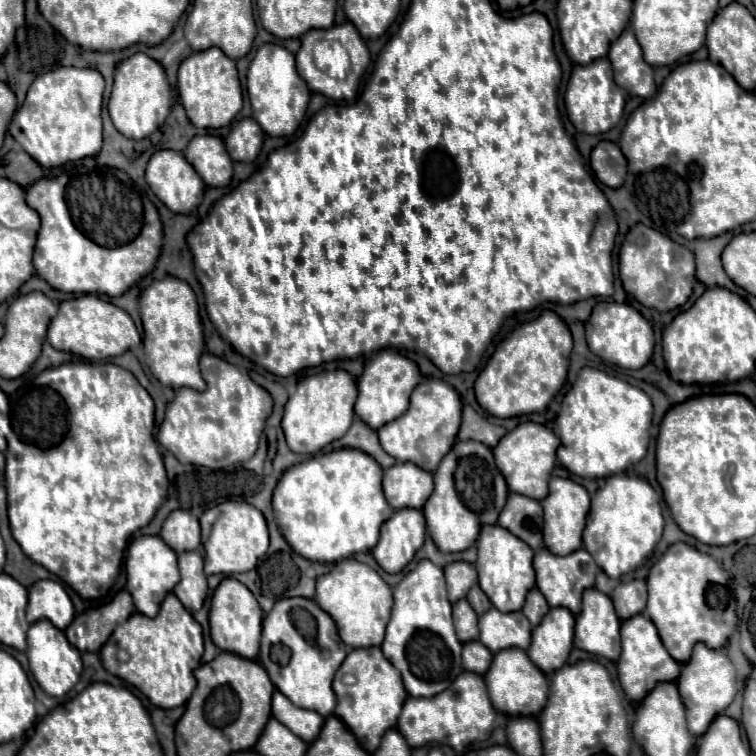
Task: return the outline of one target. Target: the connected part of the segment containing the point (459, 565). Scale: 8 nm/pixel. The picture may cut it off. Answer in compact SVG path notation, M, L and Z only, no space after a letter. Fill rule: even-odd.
M453 562L445 568L445 580L447 580L447 592L449 602L455 604L459 598L465 598L469 588L477 584L477 570L467 562Z

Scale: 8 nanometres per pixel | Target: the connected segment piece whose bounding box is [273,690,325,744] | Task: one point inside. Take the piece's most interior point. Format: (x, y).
(306, 724)

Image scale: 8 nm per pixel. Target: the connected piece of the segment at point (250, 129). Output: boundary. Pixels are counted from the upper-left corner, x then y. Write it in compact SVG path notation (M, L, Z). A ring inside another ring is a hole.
M243 118L231 126L229 136L225 138L227 152L237 162L253 162L261 152L265 132L253 118Z

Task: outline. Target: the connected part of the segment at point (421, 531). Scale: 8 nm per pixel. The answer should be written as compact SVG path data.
M397 510L381 526L381 538L373 548L377 564L389 572L401 572L425 542L425 518L421 510Z

